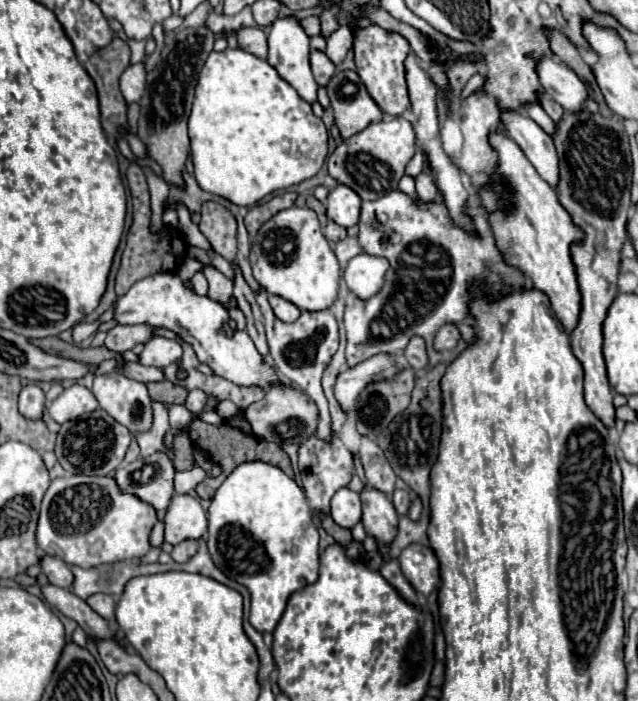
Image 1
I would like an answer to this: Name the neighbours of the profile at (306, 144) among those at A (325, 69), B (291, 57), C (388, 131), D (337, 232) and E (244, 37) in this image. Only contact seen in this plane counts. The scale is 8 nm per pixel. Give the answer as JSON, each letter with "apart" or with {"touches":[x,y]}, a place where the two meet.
{"A":"apart","B":{"touches":[287,82]},"C":{"touches":[326,157]},"D":"apart","E":{"touches":[251,53]}}

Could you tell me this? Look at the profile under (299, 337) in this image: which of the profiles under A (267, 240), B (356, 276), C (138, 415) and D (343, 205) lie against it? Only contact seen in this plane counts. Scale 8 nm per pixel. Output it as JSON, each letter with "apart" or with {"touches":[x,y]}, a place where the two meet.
{"A":{"touches":[315,310]},"B":"apart","C":"apart","D":"apart"}

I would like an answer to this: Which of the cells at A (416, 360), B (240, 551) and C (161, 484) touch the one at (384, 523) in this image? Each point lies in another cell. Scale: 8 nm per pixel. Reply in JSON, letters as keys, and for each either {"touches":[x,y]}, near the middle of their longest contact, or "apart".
{"A":"apart","B":"apart","C":"apart"}

